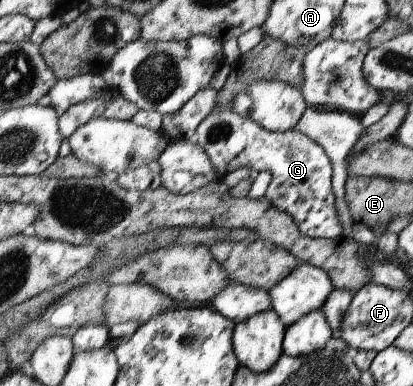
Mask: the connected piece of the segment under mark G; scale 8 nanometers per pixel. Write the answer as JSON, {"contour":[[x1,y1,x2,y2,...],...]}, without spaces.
{"contour":[[231,110,224,112,210,113,196,128,194,140,205,148,213,161,213,168,216,171,214,181,223,181,230,172,238,168,250,168,254,174,268,170,272,179,264,194,268,202,280,212,287,212,292,216,296,228,300,234,313,239,330,239,342,235,342,222,338,220,336,212,336,195,332,188,333,164,328,158,325,149,306,134,298,132,295,128,286,132,268,132,251,118,244,118,241,114]]}

